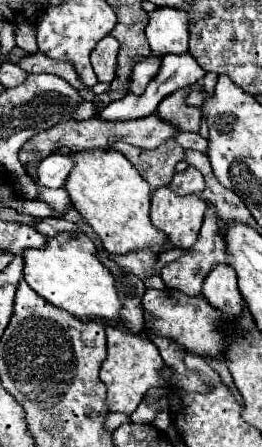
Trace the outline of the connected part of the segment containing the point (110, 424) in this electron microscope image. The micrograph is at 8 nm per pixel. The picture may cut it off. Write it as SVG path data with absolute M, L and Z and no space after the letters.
M109 413L107 419L105 419L105 427L109 431L115 431L117 427L121 427L127 421L129 421L129 415L125 415L125 413Z

